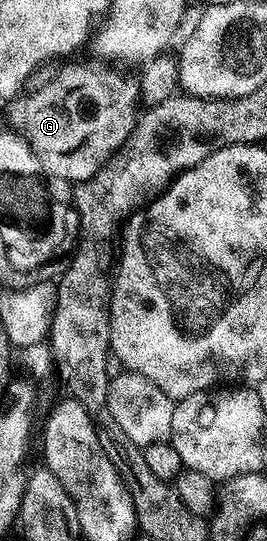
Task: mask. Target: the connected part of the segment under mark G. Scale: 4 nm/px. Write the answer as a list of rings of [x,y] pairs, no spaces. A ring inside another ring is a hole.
[[[72,64],[25,102],[18,128],[49,177],[60,182],[79,182],[90,179],[130,138],[141,111],[142,84],[137,77],[135,80],[108,64]]]

